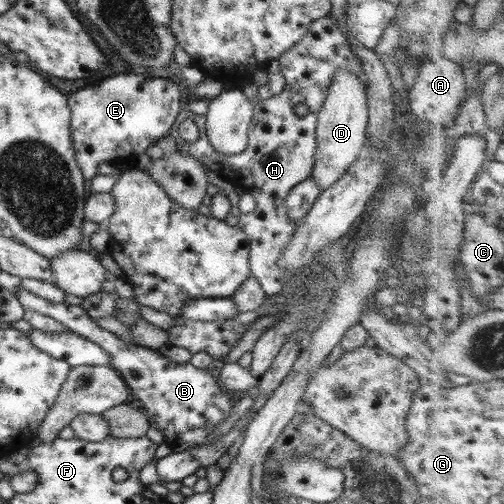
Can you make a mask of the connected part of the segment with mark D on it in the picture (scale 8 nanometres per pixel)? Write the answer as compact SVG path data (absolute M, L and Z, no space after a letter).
M337 68L331 79L325 100L317 112L315 126L316 147L310 178L319 191L327 191L331 185L337 183L339 177L345 174L347 167L356 161L365 148L368 118L365 89L363 83L353 77L353 73L345 73L343 68Z

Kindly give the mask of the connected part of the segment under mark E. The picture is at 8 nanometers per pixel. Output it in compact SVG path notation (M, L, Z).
M139 72L127 73L127 74L115 74L115 76L111 76L111 78L105 78L105 80L101 80L99 84L95 84L95 86L89 86L89 88L83 88L83 90L77 90L77 92L67 96L67 105L70 109L70 135L72 138L72 147L74 148L75 160L77 166L81 169L82 178L87 182L96 176L96 168L97 164L101 164L101 162L110 162L117 166L118 161L125 158L125 160L132 160L135 162L135 158L138 154L144 152L144 150L151 146L156 140L163 136L168 136L168 131L171 129L173 122L175 122L177 114L179 114L180 109L183 107L184 96L182 95L183 89L177 83L176 80L165 79L165 78L145 78Z

